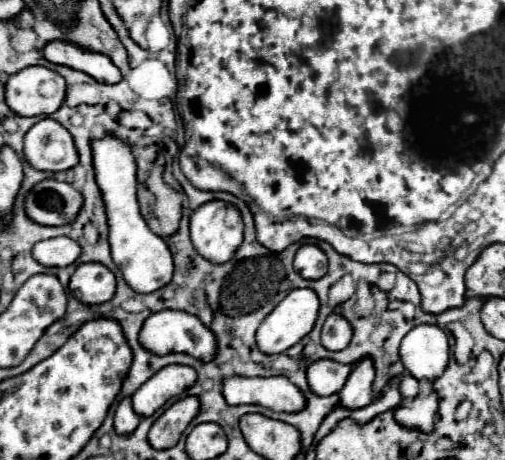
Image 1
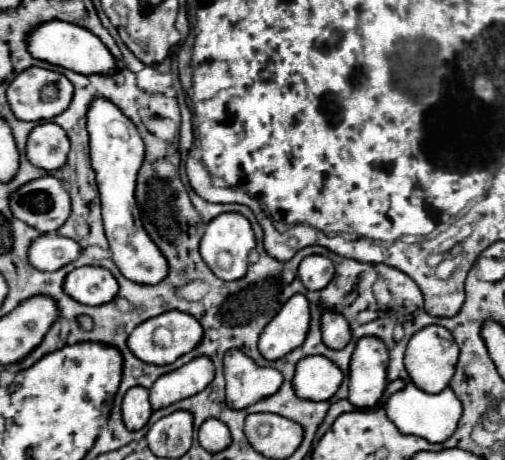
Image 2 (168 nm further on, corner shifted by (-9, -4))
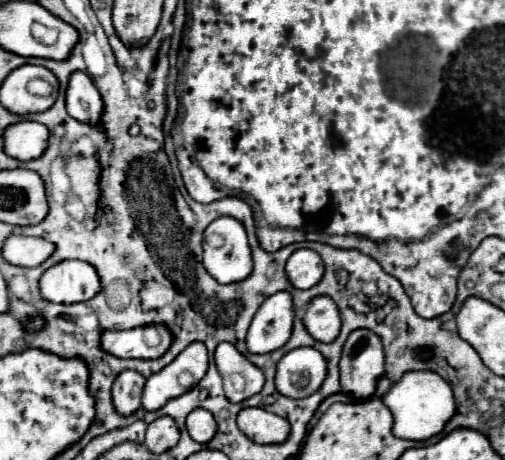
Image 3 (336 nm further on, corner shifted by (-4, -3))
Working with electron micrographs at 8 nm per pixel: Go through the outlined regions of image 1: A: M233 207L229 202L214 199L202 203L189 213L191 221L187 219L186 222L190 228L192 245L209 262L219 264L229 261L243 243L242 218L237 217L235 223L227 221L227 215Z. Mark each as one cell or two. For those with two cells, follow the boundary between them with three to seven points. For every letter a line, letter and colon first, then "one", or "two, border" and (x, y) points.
A: one

